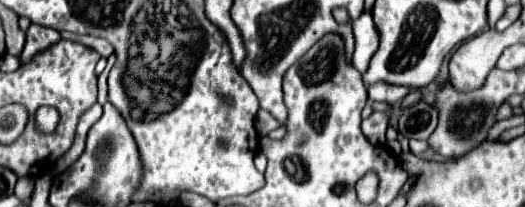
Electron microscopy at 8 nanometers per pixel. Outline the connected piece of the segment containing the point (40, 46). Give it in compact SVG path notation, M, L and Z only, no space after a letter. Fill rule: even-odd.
M31 24L29 30L27 30L27 42L25 42L25 48L19 56L21 64L29 64L39 52L47 50L49 46L57 44L61 40L59 32L57 30L51 30L51 28L43 28L43 26L35 26Z

